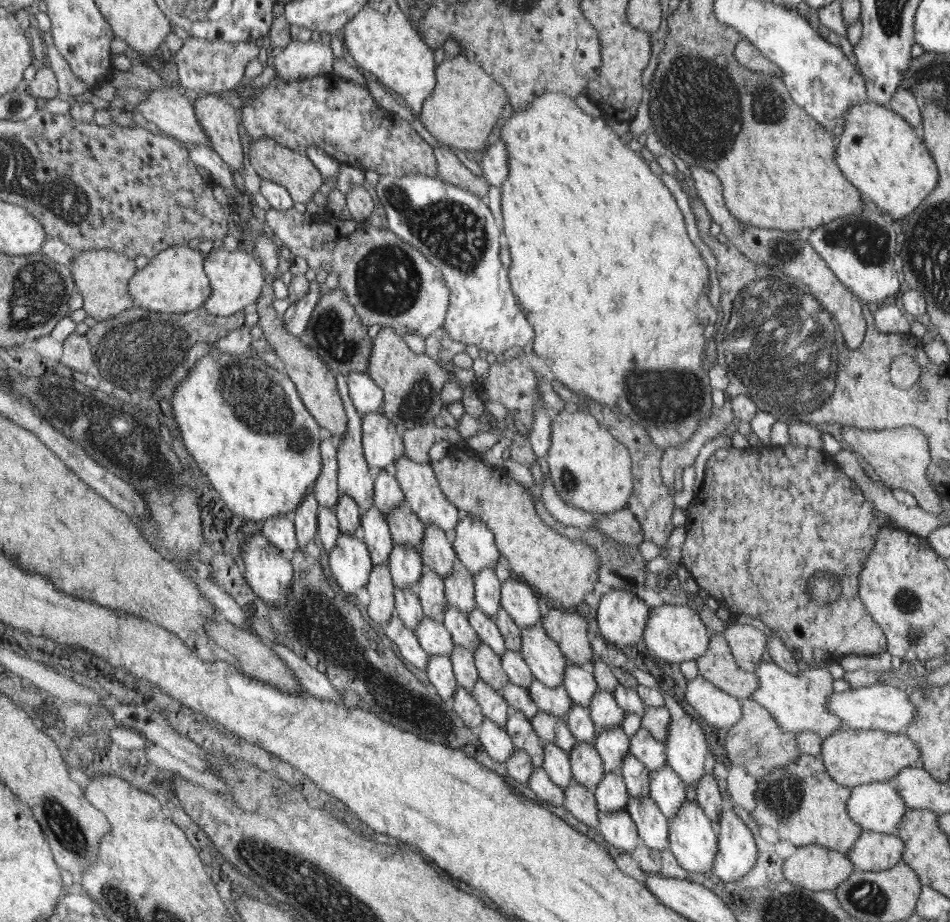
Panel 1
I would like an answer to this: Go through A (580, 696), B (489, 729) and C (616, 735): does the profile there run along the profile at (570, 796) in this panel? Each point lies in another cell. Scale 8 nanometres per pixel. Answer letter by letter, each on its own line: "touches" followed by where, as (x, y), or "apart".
A: apart
B: apart
C: apart

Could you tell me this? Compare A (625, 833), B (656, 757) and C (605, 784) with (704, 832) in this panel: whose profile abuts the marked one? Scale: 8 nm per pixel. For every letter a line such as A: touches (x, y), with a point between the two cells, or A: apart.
A: apart
B: apart
C: apart

